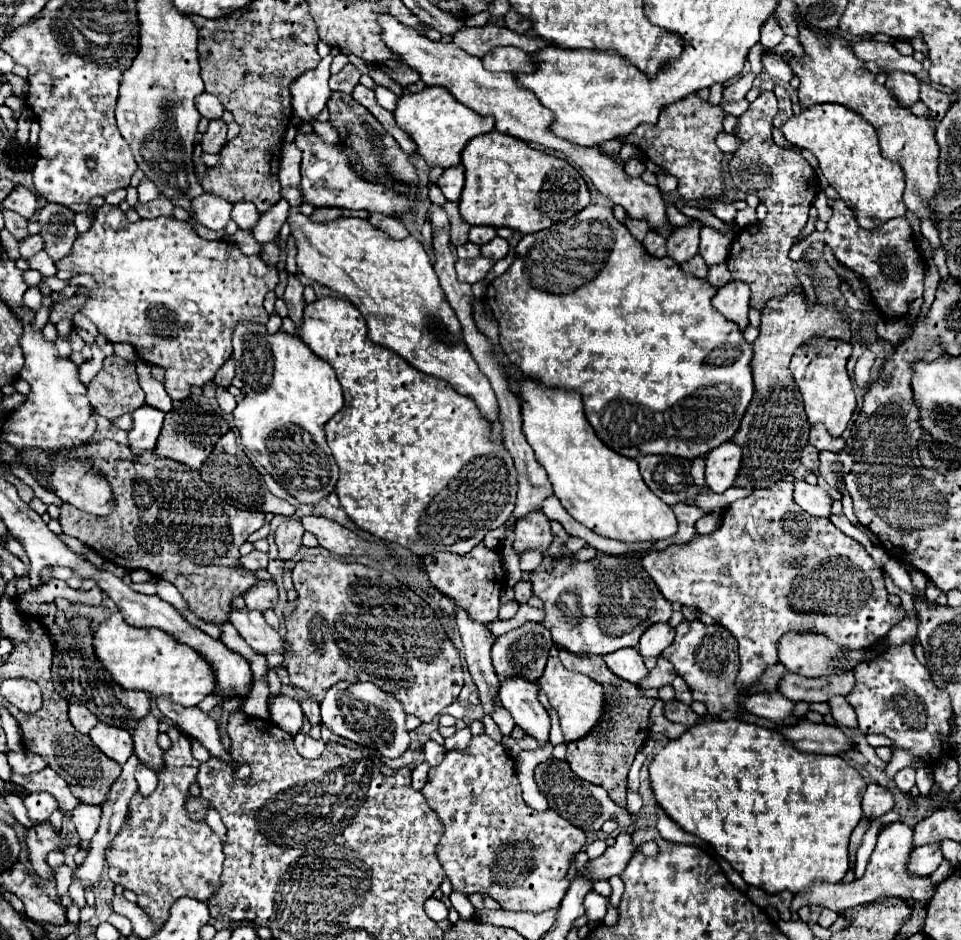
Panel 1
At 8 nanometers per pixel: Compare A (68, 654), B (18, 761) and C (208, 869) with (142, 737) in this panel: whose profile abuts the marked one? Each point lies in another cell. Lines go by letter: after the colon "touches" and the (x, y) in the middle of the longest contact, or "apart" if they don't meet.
A: touches (139, 720)
B: apart
C: touches (162, 762)

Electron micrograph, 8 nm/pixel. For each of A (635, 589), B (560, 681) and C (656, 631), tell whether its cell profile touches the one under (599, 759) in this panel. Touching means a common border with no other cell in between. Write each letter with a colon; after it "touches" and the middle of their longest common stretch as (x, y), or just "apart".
A: touches (580, 654)
B: touches (591, 679)
C: apart

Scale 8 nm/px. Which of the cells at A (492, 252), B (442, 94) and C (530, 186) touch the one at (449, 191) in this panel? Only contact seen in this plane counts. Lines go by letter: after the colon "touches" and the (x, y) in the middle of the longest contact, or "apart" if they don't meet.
A: apart
B: touches (452, 166)
C: touches (464, 182)

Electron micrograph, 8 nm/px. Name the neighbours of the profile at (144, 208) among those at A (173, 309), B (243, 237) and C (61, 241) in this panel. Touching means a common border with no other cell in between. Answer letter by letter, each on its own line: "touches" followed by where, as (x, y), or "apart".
A: touches (156, 217)
B: apart
C: apart

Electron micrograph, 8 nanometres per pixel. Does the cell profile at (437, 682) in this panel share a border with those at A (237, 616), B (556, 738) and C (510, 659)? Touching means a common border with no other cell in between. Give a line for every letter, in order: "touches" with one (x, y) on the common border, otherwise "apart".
A: touches (284, 646)
B: apart
C: apart

